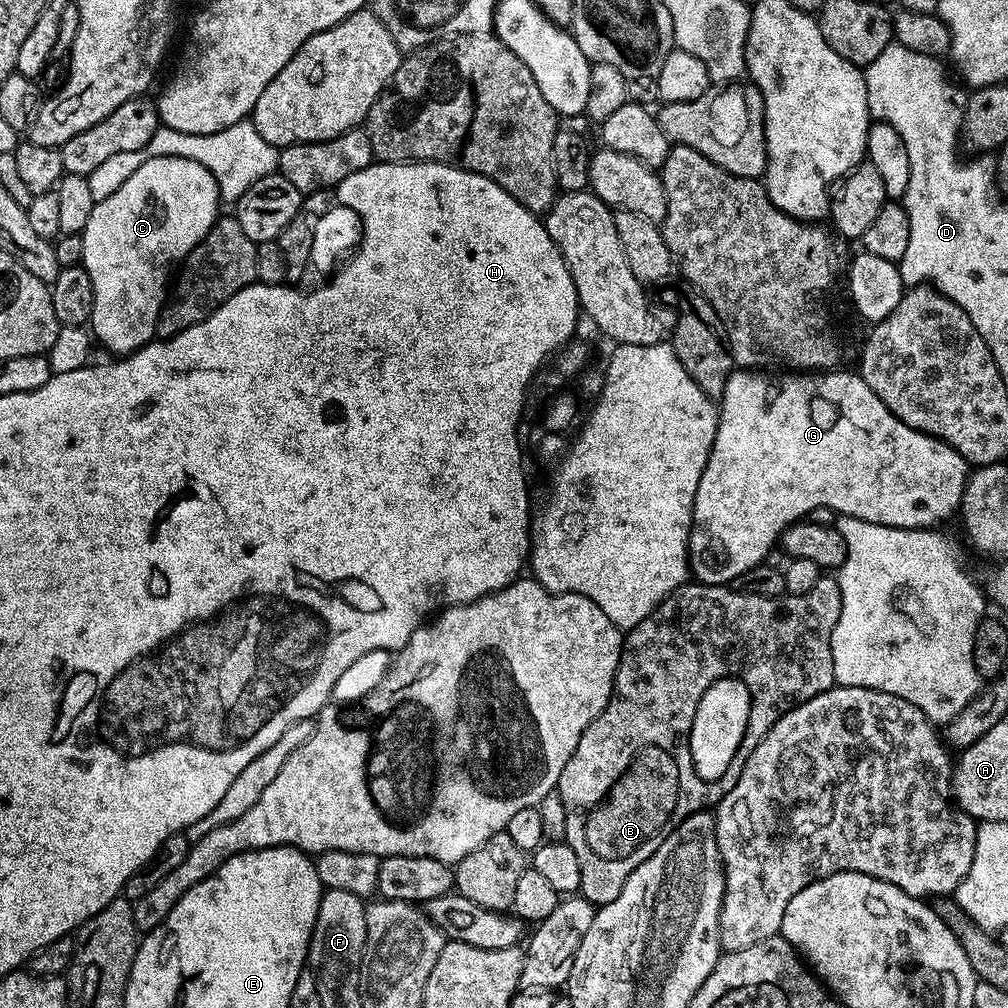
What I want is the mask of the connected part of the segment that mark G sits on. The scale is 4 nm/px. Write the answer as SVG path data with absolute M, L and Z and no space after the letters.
M733 370L728 376L723 396L718 400L718 423L716 437L701 480L697 484L697 494L694 496L692 528L689 530L688 567L691 575L701 584L731 585L738 574L746 574L754 566L765 563L769 559L768 551L780 543L780 535L805 517L815 508L829 508L832 513L840 516L853 516L862 522L874 522L882 526L895 528L931 528L940 526L943 520L955 517L960 511L962 494L968 481L970 465L946 442L934 438L925 432L906 426L895 416L866 386L866 382L855 371L840 372L841 370L824 370L819 374L797 374L792 370L784 370L773 374L768 370Z

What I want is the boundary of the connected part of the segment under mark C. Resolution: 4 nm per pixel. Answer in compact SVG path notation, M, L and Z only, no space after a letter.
M159 156L158 158L150 158L150 162L142 162L142 166L138 166L138 170L134 170L134 174L130 174L130 178L126 178L126 182L122 182L122 186L118 186L118 190L114 190L114 194L110 194L110 198L96 203L94 210L90 214L90 222L86 222L82 233L84 238L82 265L89 272L94 288L93 312L90 321L91 335L97 341L100 339L110 351L116 352L112 354L117 357L126 356L137 352L145 344L152 343L156 336L156 323L161 310L164 308L164 301L168 298L174 269L188 257L190 250L194 250L194 246L198 246L198 242L202 242L202 238L212 229L212 225L216 223L221 215L222 209L220 209L220 206L222 206L220 183L214 178L212 171L206 166L202 166L202 162L196 162L182 156Z

